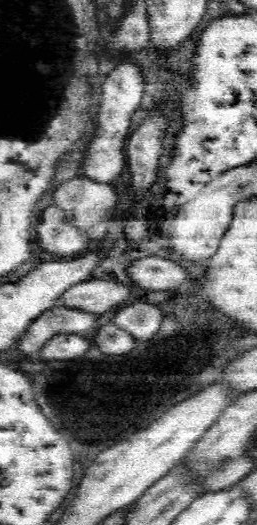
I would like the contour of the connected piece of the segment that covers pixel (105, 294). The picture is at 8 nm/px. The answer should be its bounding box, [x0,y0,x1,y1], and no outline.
[61,278,132,312]

